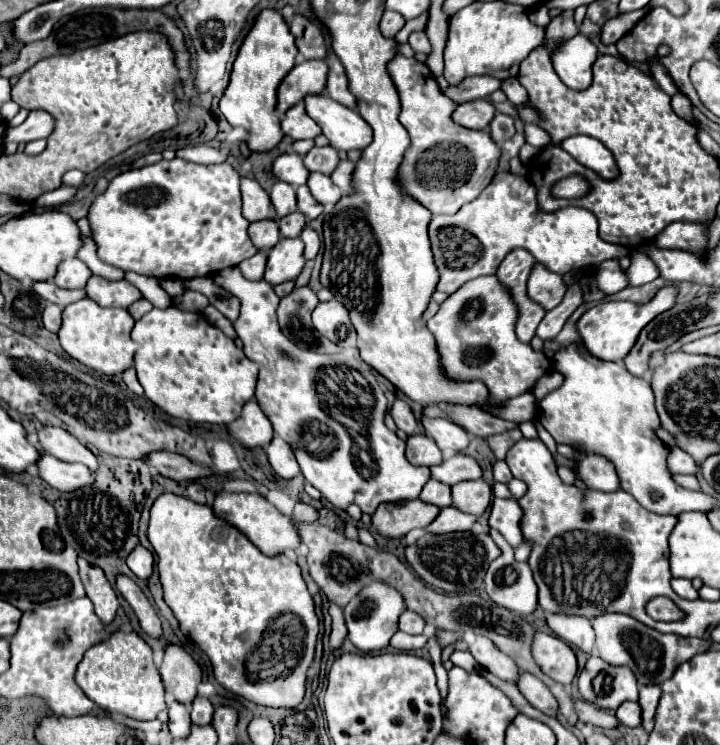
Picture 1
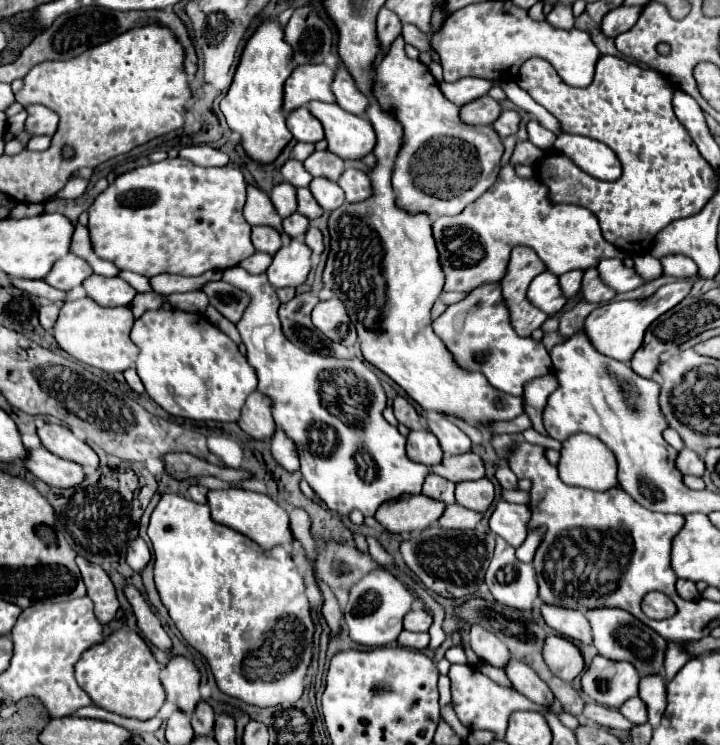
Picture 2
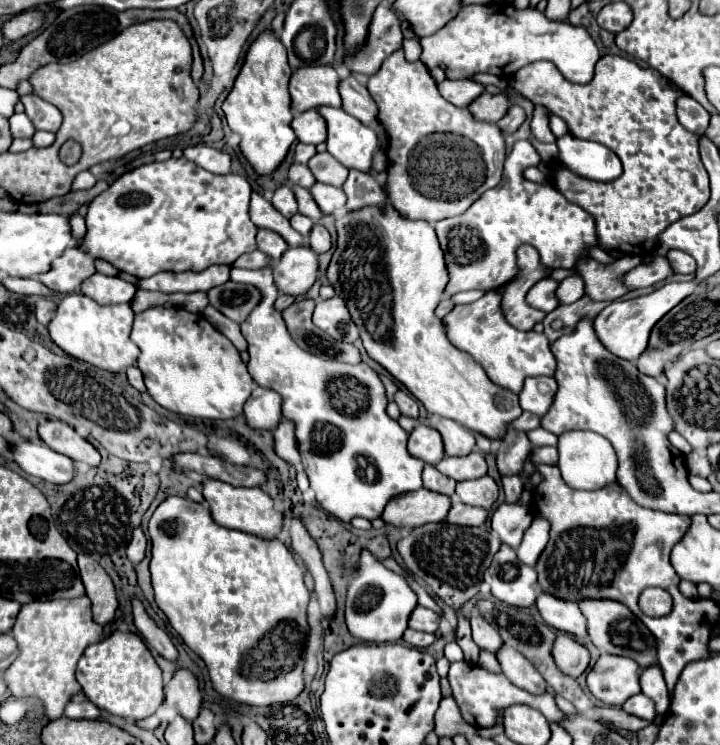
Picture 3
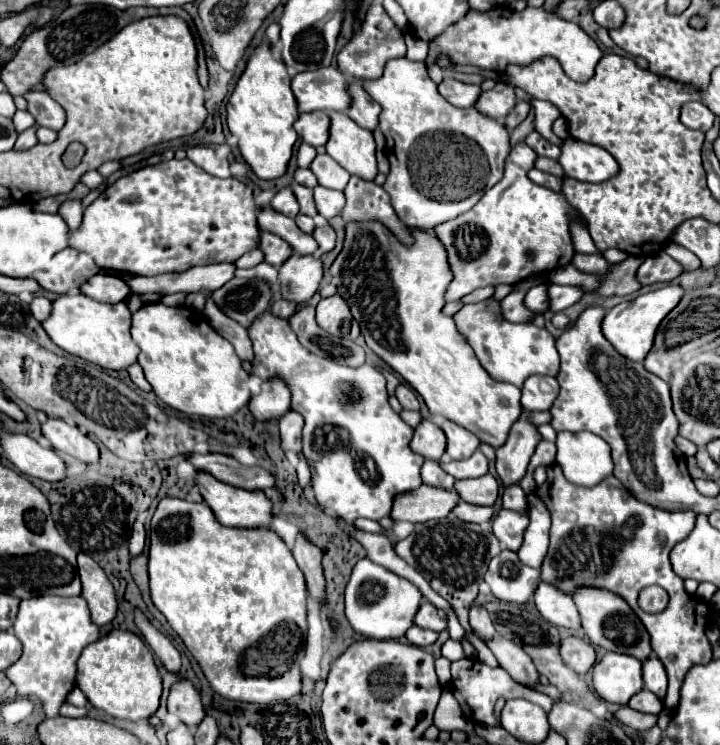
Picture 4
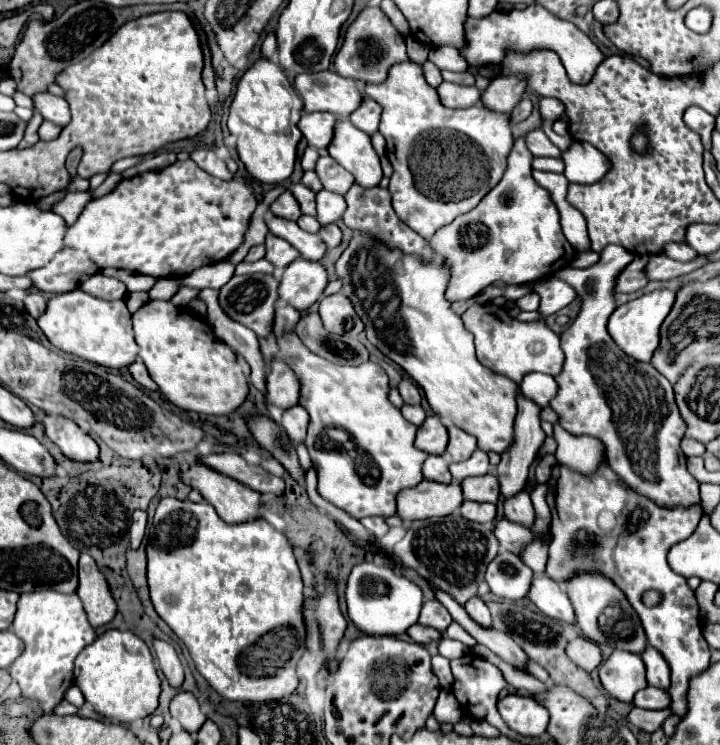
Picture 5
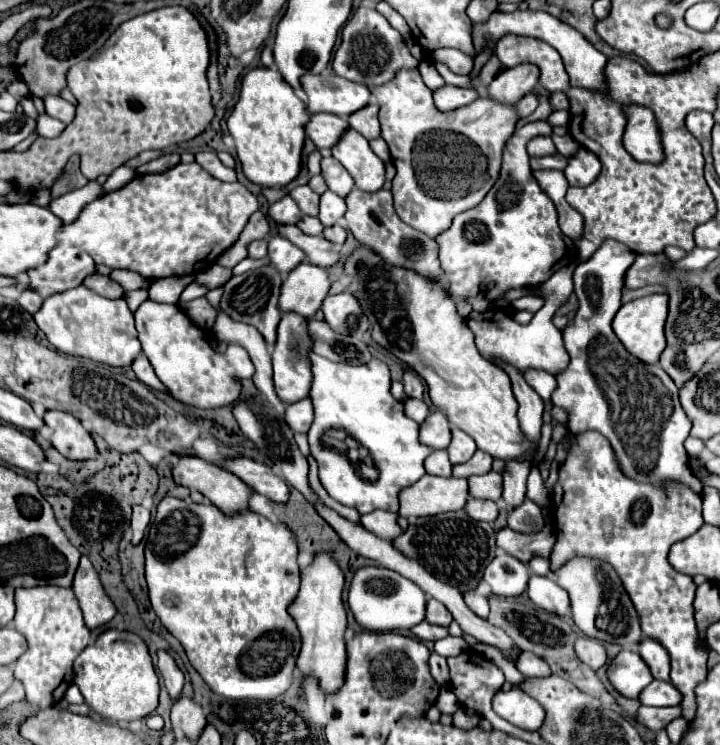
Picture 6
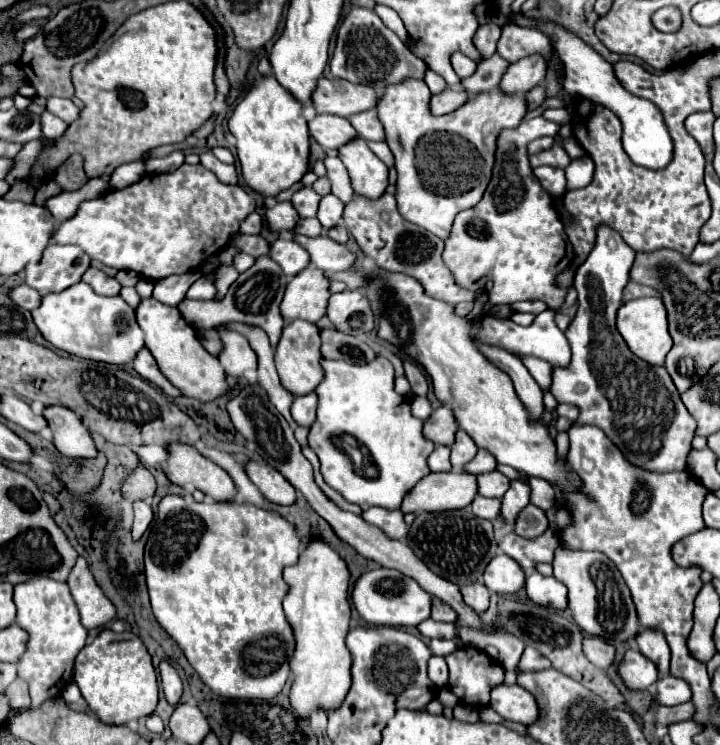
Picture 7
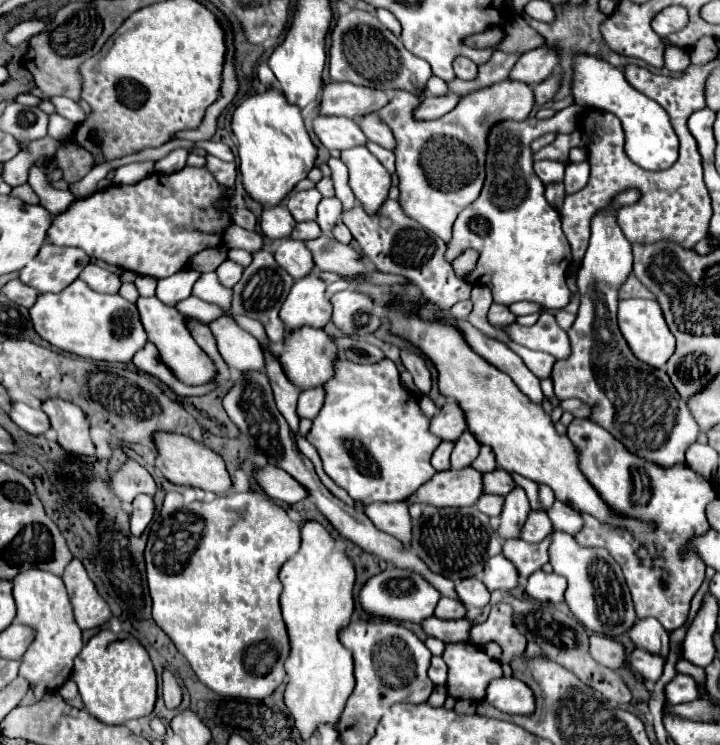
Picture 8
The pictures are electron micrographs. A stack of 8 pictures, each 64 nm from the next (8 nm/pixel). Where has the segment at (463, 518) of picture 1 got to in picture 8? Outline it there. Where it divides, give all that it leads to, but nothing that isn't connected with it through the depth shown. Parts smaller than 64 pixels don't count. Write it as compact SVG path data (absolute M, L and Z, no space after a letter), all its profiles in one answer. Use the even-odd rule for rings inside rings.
M482 494L474 506L476 506L482 514L486 514L486 516L492 518L492 516L500 516L502 504L504 504L504 498L502 498L502 496L488 496L488 494Z

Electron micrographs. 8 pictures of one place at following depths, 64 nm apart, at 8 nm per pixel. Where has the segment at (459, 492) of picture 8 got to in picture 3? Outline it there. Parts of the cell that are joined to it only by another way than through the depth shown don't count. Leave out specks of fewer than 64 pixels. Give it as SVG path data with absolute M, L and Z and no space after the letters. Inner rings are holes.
M420 488L416 492L408 492L392 498L382 512L382 520L390 526L416 528L428 522L444 520L448 510L450 510L448 496Z

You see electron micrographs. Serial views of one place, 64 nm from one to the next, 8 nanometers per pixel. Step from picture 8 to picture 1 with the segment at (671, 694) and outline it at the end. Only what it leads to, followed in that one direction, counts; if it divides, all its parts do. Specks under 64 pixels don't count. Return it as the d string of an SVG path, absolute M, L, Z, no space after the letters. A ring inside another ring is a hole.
M624 702L618 710L616 710L616 718L620 720L620 724L624 724L624 726L630 726L630 728L634 728L634 726L640 726L640 706L638 706L638 702Z

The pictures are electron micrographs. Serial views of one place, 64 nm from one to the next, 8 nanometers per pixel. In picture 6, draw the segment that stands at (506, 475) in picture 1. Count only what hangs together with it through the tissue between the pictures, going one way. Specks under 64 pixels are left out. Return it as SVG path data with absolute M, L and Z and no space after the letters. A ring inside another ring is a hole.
M524 498L516 510L508 510L508 526L518 532L538 532L544 526L544 518L540 514L540 506L534 504L530 498Z

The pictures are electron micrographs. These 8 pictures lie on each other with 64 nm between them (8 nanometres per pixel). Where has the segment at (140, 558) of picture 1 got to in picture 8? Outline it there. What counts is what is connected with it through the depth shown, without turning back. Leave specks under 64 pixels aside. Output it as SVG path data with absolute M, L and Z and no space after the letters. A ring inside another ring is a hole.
M138 496L134 498L132 506L134 506L134 514L130 520L130 530L134 536L140 536L154 518L154 502L150 496Z

